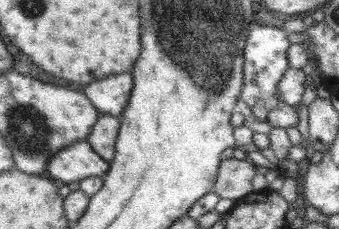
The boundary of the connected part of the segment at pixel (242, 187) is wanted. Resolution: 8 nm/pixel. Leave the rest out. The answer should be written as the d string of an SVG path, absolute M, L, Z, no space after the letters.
M224 159L220 163L212 191L220 199L236 201L252 192L252 179L256 173L256 165L249 159Z

